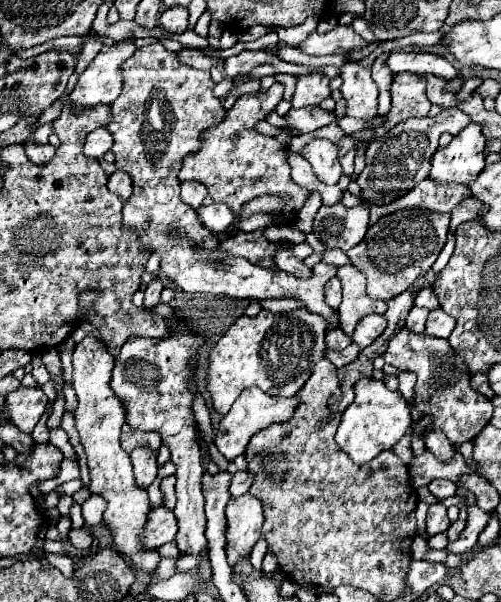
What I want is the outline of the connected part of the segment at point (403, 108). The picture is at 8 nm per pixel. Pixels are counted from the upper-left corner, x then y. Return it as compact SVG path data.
M397 73L393 75L393 81L391 81L391 111L381 115L381 123L377 127L371 127L373 129L373 139L365 141L361 139L357 143L357 149L367 149L371 141L375 141L377 137L385 135L391 127L395 127L397 123L409 119L409 117L427 117L429 115L429 109L431 109L431 103L425 95L425 87L427 87L427 81L417 75L417 73Z

